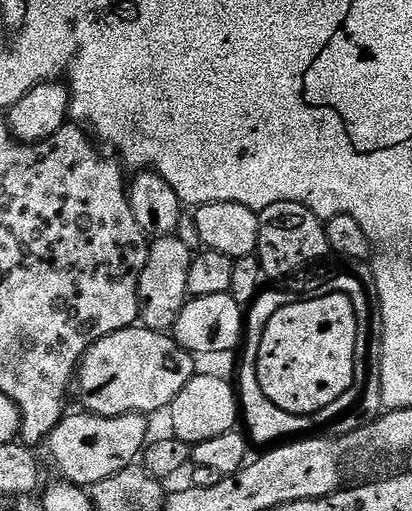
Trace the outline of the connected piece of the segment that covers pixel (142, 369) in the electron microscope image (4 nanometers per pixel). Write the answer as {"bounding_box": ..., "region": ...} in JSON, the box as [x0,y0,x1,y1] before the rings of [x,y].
{"bounding_box":[75,326,197,415],"region":[[[146,326],[124,327],[121,331],[110,333],[97,339],[80,360],[75,390],[80,390],[80,403],[85,412],[93,415],[135,415],[160,411],[169,406],[176,394],[182,390],[192,376],[197,374],[197,360],[193,352],[180,347],[171,334],[163,331],[151,331]]]}

